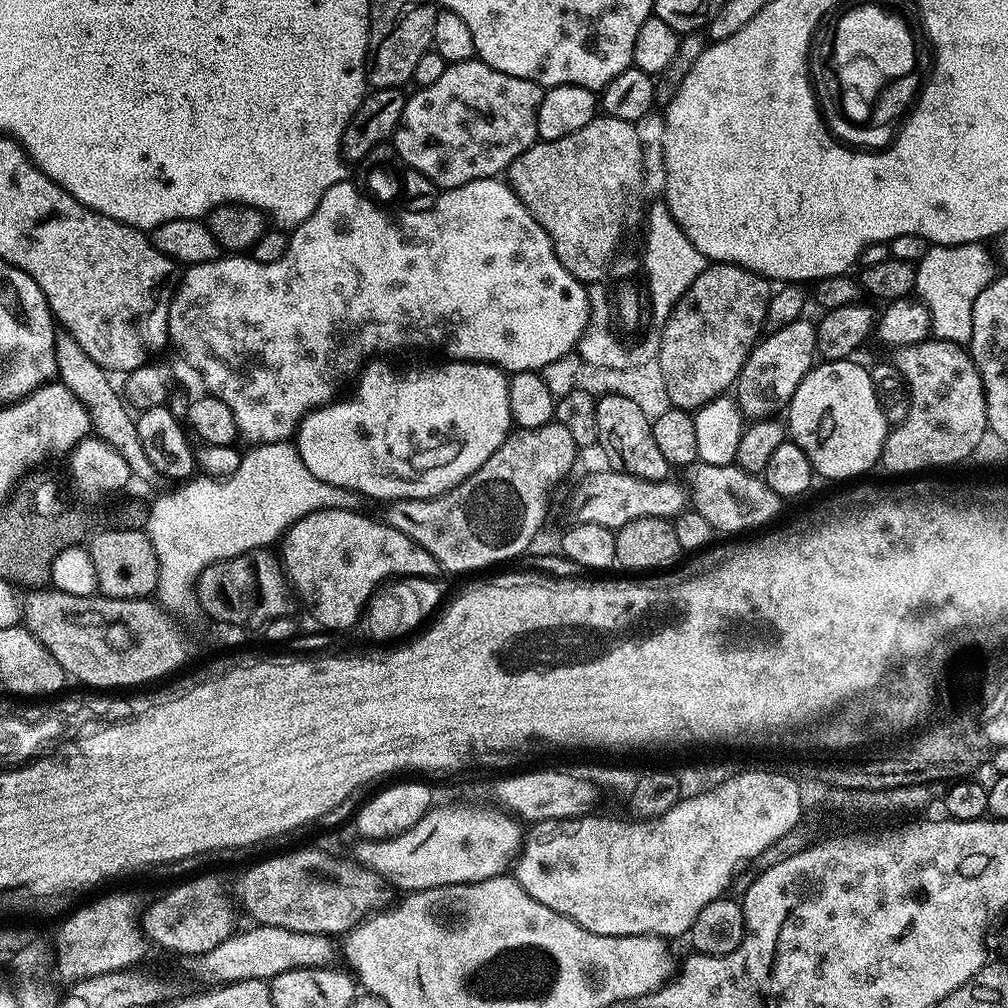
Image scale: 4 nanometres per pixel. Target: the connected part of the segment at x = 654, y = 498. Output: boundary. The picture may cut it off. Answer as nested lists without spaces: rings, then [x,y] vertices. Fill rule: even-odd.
[[[619,470],[592,472],[572,492],[568,500],[568,520],[573,524],[598,522],[598,526],[610,529],[626,526],[634,518],[662,518],[667,520],[676,517],[685,509],[686,492],[675,484],[672,478],[667,480],[647,480],[631,476]]]

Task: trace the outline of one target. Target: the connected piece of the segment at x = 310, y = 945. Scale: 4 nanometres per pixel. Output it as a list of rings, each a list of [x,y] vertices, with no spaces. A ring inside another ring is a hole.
[[[261,924],[259,926],[252,926],[249,932],[237,931],[230,938],[223,940],[218,946],[214,946],[214,950],[210,950],[203,958],[202,964],[204,968],[209,972],[210,975],[216,979],[216,982],[235,982],[238,980],[263,980],[265,982],[271,982],[271,980],[278,974],[286,974],[286,970],[298,970],[299,968],[331,968],[337,963],[336,952],[338,956],[338,948],[334,945],[333,937],[330,936],[319,936],[318,934],[302,934],[301,932],[295,932],[294,930],[282,930],[278,926],[270,926],[269,924]]]

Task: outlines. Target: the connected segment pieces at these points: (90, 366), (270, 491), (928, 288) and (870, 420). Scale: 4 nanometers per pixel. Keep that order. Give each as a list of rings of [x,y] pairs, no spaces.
[[[65,330],[56,333],[56,375],[59,383],[65,384],[78,398],[78,402],[82,402],[87,408],[92,432],[114,450],[118,450],[122,458],[126,458],[133,477],[137,481],[145,480],[146,483],[160,488],[156,490],[167,489],[170,481],[156,469],[150,458],[146,458],[146,450],[142,450],[142,438],[138,438],[136,416],[130,411],[117,385],[116,388],[112,385],[113,377],[105,368],[98,366],[98,362],[94,362],[94,358],[90,358],[90,354],[86,354],[86,350],[82,350],[82,346],[78,346],[78,342],[74,342],[74,338]]]
[[[279,440],[273,444],[257,444],[249,447],[241,458],[241,465],[234,474],[224,479],[197,478],[189,479],[171,490],[165,491],[156,501],[151,501],[148,510],[147,533],[158,558],[158,582],[155,595],[165,612],[188,612],[197,607],[194,591],[196,579],[206,570],[206,566],[217,564],[220,560],[233,560],[244,552],[256,548],[268,548],[279,541],[284,533],[297,524],[302,517],[317,510],[327,508],[359,509],[362,497],[358,492],[351,492],[342,486],[330,486],[306,470],[306,462],[298,454],[295,443]]]
[[[983,243],[978,244],[934,244],[929,247],[926,255],[921,258],[920,261],[916,264],[916,290],[915,295],[922,301],[925,306],[930,310],[930,322],[932,323],[932,336],[937,340],[950,340],[955,344],[959,344],[961,346],[967,345],[972,338],[972,307],[974,306],[974,302],[978,298],[978,294],[982,294],[982,290],[986,290],[986,286],[990,286],[990,282],[996,279],[998,275],[998,264],[994,259],[993,253],[991,251],[988,252]]]
[[[855,359],[826,360],[817,363],[802,378],[794,398],[786,409],[786,432],[791,443],[797,444],[810,458],[812,471],[817,477],[825,476],[828,480],[848,480],[851,476],[860,476],[873,467],[877,467],[884,449],[884,440],[890,431],[890,421],[884,416],[882,406],[874,394],[872,373],[867,367],[855,364]]]

